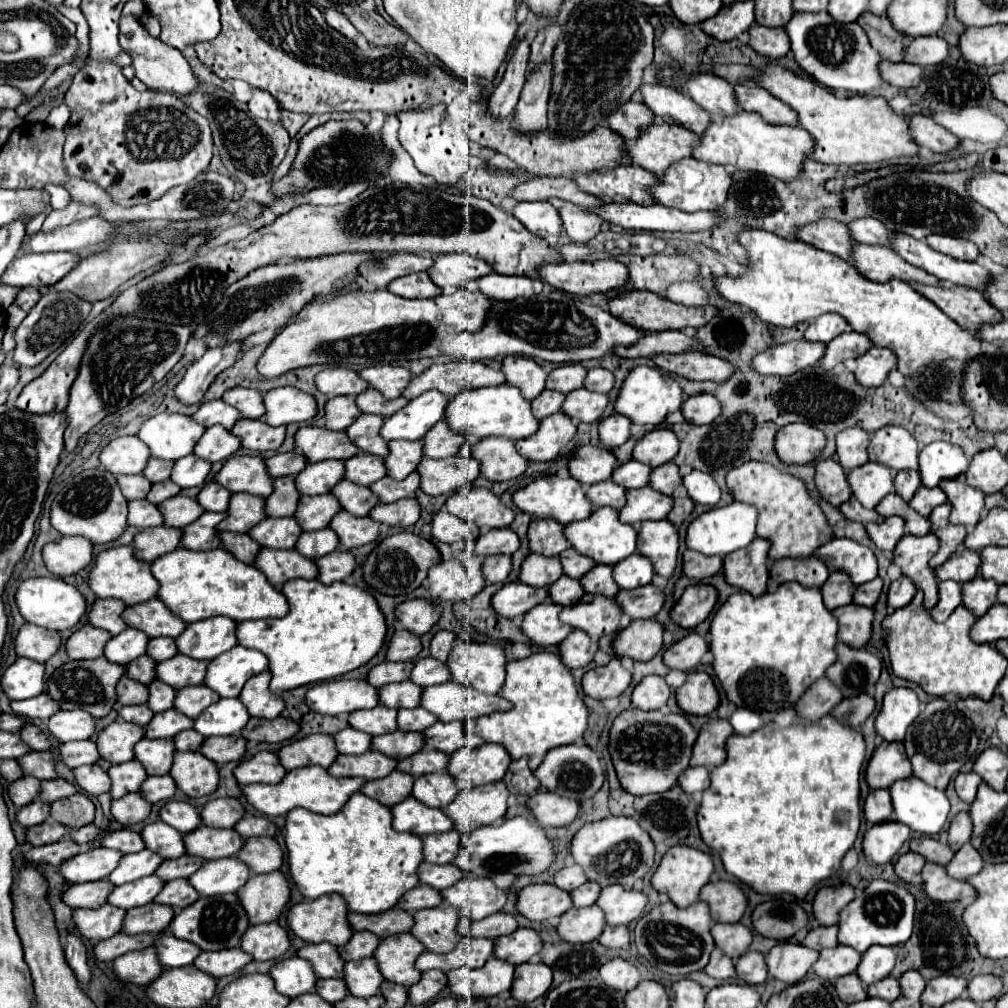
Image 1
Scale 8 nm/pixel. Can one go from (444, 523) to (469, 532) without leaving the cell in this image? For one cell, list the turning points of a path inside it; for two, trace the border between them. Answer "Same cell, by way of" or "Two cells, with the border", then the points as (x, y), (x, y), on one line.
Same cell, by way of (456, 528)

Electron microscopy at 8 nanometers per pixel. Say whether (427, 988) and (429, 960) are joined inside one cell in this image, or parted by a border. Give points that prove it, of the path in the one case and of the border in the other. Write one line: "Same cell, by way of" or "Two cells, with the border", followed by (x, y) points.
Two cells, with the border (422, 973), (426, 972), (427, 970), (434, 969), (439, 969), (446, 973)

